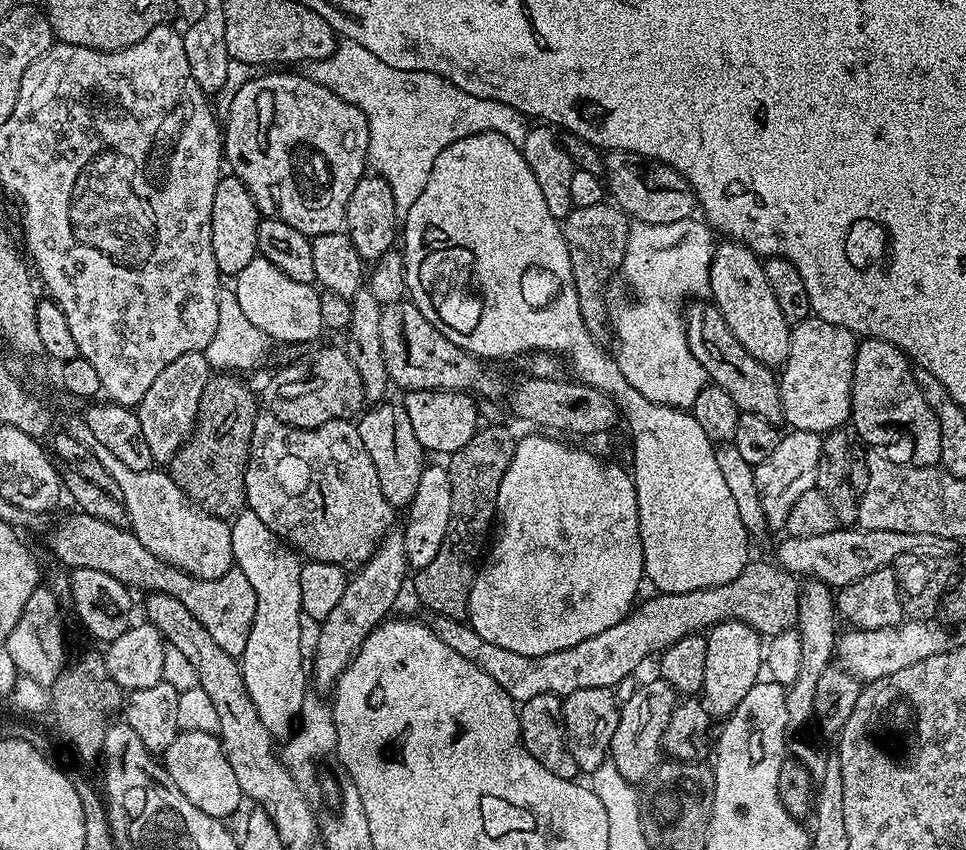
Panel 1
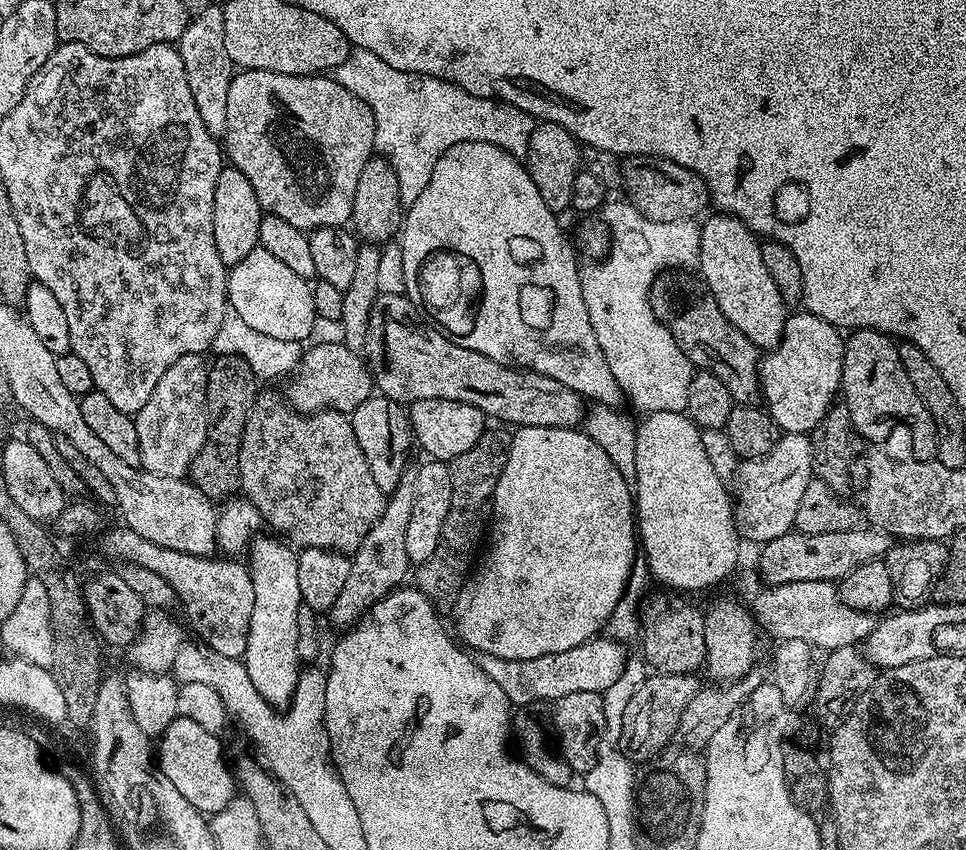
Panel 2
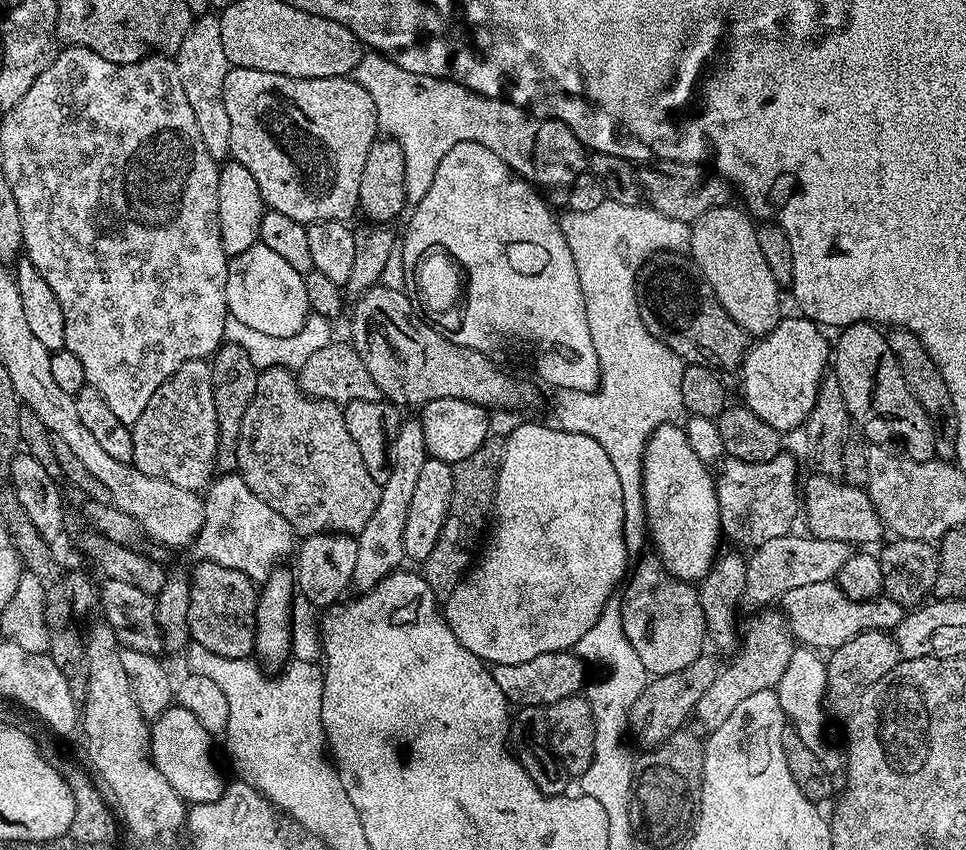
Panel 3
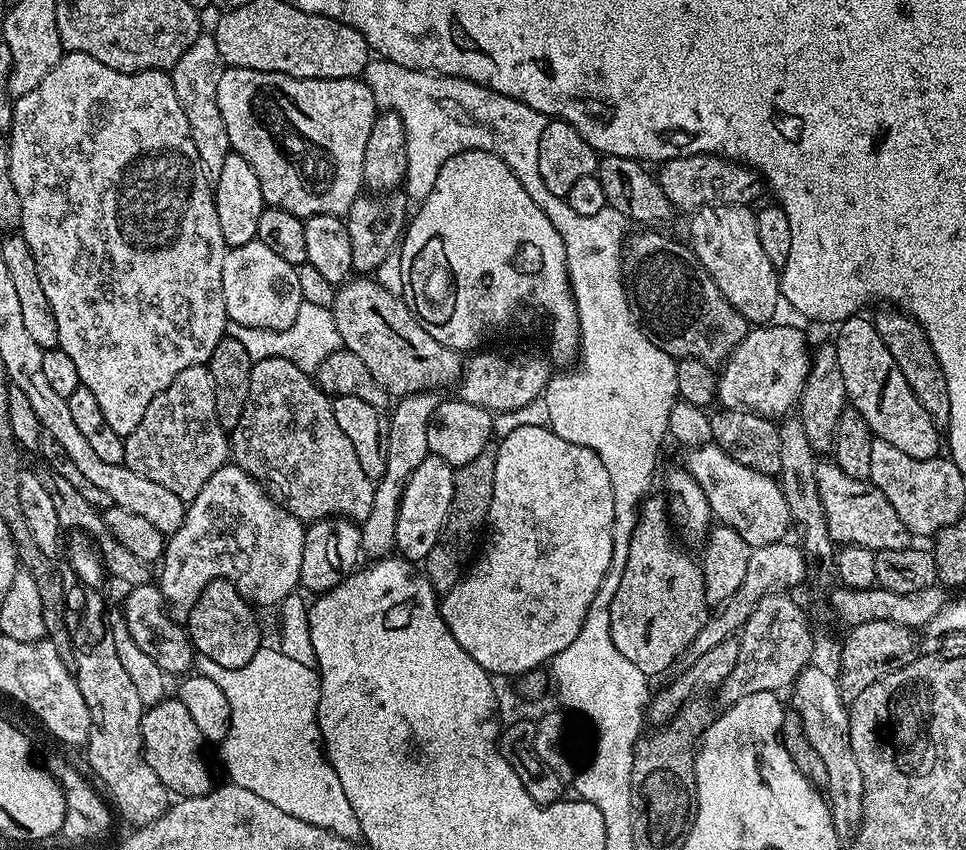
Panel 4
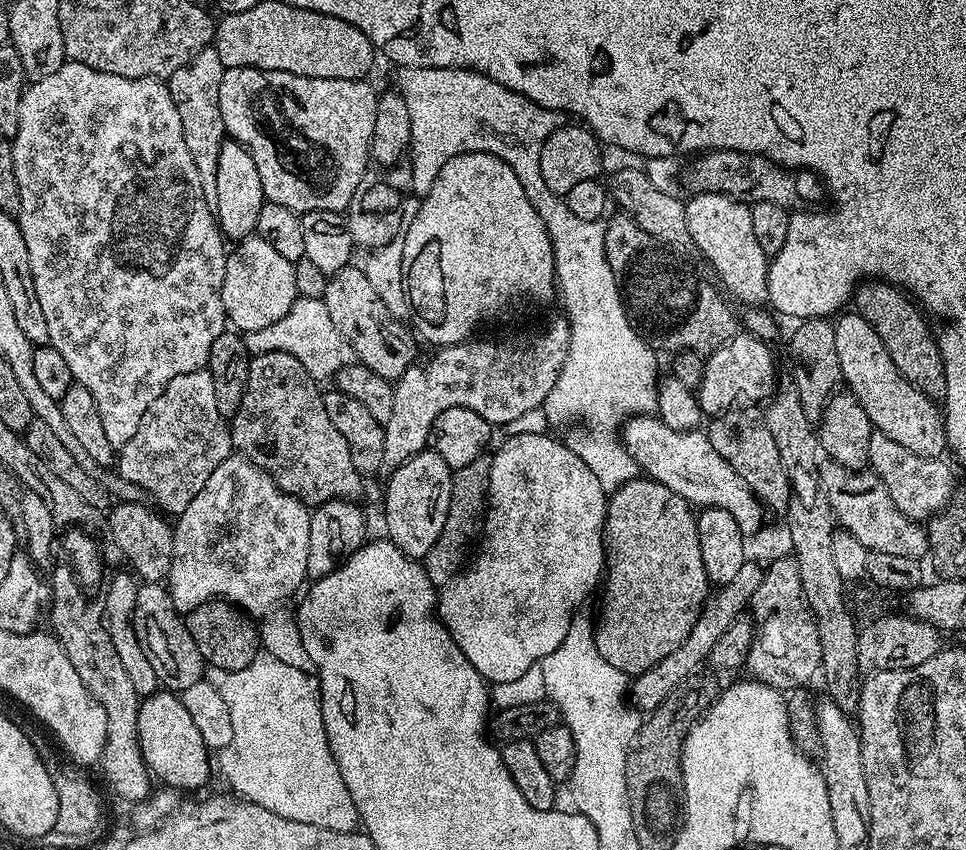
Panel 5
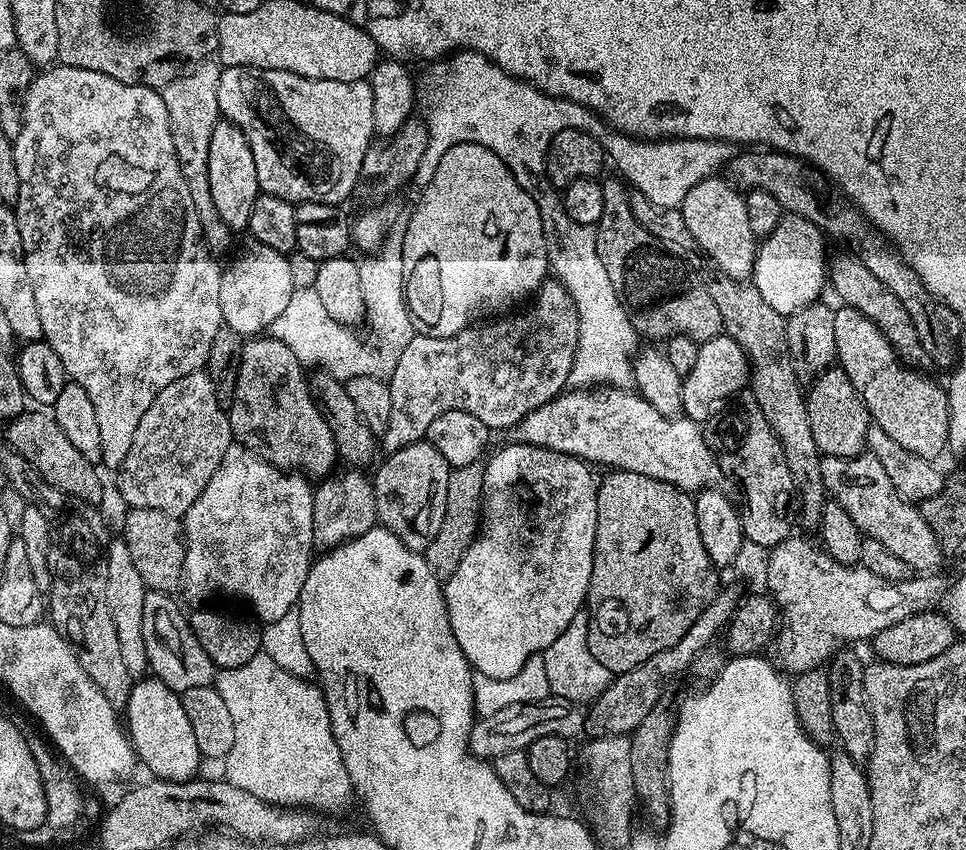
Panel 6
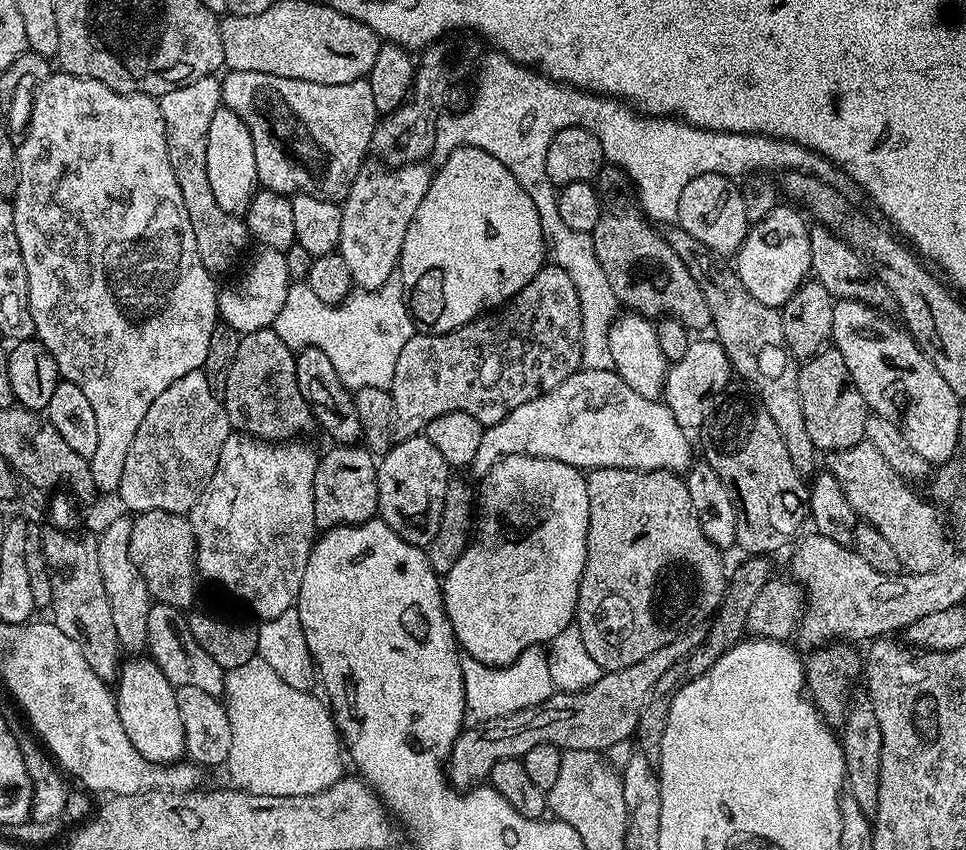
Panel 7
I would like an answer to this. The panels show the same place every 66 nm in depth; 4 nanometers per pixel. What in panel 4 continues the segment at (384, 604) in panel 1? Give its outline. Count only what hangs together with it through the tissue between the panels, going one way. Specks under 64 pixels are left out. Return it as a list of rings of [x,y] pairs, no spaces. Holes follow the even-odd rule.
[[[435,391],[416,392],[413,396],[402,396],[395,401],[388,416],[390,438],[386,442],[386,470],[382,478],[376,481],[374,507],[370,514],[359,525],[360,550],[368,558],[384,558],[395,549],[394,526],[398,526],[398,506],[402,494],[406,490],[406,482],[418,466],[429,456],[428,424],[438,403]],[[393,411],[393,412],[392,412]],[[389,551],[389,552],[388,552]]]

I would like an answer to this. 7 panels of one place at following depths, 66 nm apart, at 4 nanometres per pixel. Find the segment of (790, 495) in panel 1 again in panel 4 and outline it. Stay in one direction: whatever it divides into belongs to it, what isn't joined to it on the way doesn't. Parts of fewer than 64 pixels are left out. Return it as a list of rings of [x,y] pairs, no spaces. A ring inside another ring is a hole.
[[[714,442],[703,444],[701,448],[693,448],[687,453],[686,470],[698,482],[702,494],[706,494],[706,502],[710,506],[713,517],[719,523],[730,526],[741,538],[753,548],[779,544],[793,527],[790,506],[786,504],[784,489],[775,475],[758,470],[750,470],[742,466],[742,462],[734,462]]]

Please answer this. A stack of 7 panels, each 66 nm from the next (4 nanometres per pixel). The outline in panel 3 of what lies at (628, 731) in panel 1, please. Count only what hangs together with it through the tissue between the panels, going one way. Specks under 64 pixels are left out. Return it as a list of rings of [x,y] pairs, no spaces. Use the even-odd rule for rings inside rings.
[[[705,654],[690,662],[690,666],[685,666],[682,670],[674,670],[674,674],[662,674],[649,679],[642,694],[634,702],[633,709],[630,710],[628,726],[631,735],[636,735],[642,743],[648,744],[644,746],[655,746],[670,738],[670,734],[685,727],[687,720],[684,719],[695,713],[698,698],[706,694],[710,682],[718,678],[720,670],[721,665],[716,664],[715,658],[711,654]]]

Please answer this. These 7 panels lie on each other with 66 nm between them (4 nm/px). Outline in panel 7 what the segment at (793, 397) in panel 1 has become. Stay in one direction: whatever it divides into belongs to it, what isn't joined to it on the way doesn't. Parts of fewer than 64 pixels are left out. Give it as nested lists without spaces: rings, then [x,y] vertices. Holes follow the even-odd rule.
[[[693,339],[681,360],[669,367],[668,376],[664,380],[663,403],[668,405],[670,414],[674,416],[678,426],[686,430],[703,429],[706,417],[713,411],[714,401],[721,395],[719,392],[727,386],[728,379],[733,379],[733,376],[732,363],[728,361],[726,350],[719,340]]]

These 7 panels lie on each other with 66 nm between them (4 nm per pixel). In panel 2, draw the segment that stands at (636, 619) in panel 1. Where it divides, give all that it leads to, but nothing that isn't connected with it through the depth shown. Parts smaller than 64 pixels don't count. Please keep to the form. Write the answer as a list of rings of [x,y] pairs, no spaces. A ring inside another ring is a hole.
[[[759,571],[739,573],[736,588],[739,599],[752,614],[761,629],[773,636],[773,641],[804,639],[813,649],[854,648],[863,645],[876,629],[877,617],[870,612],[854,610],[842,602],[839,587],[833,581],[764,583]],[[593,638],[584,644],[574,646],[570,650],[563,650],[562,653],[543,654],[536,658],[500,658],[484,652],[476,652],[474,659],[476,665],[495,682],[502,686],[509,705],[512,706],[540,706],[547,702],[554,702],[558,698],[566,698],[566,694],[582,694],[583,692],[598,692],[603,694],[608,687],[614,685],[618,678],[622,677],[624,665],[629,661],[629,653],[624,653],[625,645],[613,638]]]

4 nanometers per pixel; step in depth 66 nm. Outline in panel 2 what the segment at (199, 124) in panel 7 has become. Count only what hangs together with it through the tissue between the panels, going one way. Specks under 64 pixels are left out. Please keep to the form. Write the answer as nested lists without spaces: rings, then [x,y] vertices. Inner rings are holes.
[[[209,3],[202,14],[191,17],[186,30],[178,41],[182,66],[186,66],[186,82],[190,82],[190,94],[194,97],[194,106],[198,106],[198,114],[202,114],[202,122],[206,122],[206,130],[214,137],[223,137],[226,130],[226,94],[230,94],[230,82],[234,75],[234,65],[230,54],[226,54],[226,22],[224,10],[219,3]]]

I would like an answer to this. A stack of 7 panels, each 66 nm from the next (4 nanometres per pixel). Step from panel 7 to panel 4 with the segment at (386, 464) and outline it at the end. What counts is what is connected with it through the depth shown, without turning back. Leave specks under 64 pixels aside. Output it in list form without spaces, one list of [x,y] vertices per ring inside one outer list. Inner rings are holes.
[[[429,454],[422,466],[418,466],[414,474],[410,474],[398,506],[398,526],[394,526],[395,551],[405,561],[424,561],[440,541],[440,531],[444,529],[450,502],[454,498],[453,471],[450,465],[442,462],[442,458]]]

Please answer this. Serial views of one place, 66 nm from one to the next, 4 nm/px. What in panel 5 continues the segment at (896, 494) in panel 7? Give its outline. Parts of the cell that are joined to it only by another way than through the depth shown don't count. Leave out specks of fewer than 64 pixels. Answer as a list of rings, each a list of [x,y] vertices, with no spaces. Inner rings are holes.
[[[824,458],[820,462],[820,484],[832,507],[835,523],[843,531],[854,534],[869,552],[920,558],[923,552],[929,551],[925,525],[910,519],[894,506],[890,490],[886,490],[882,478],[875,472],[846,470],[846,466],[838,466],[838,462]]]

